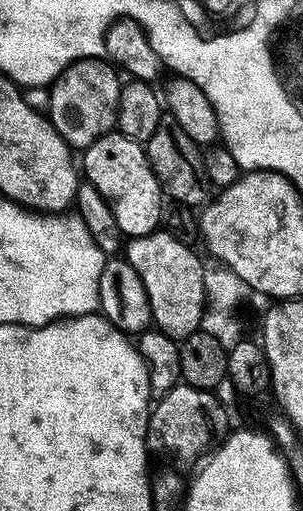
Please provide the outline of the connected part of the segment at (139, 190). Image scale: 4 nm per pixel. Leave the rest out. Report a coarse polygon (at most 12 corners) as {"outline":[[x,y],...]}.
{"outline":[[118,133],[82,155],[124,236],[160,226],[165,196],[144,144]]}

